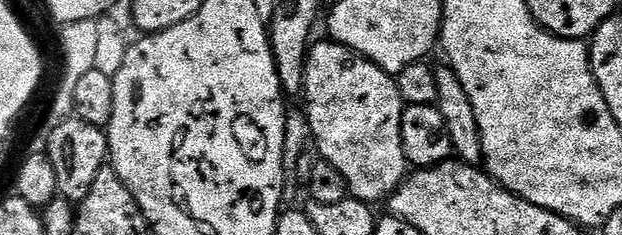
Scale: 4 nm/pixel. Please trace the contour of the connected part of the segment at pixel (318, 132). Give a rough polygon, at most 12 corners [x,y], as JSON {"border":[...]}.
{"border":[[307,49],[313,148],[372,206],[409,175],[391,75]]}

